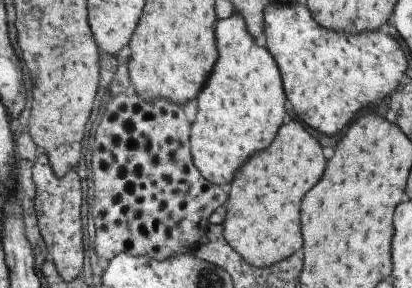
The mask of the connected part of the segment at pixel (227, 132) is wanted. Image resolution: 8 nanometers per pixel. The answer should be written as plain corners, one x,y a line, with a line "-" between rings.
242,16
215,24
217,62
196,96
197,112
190,124
190,157
201,176
213,185
230,184
235,170
253,152
265,150
285,118
285,95
279,69
267,49
255,45

